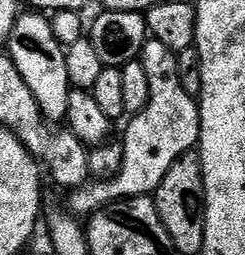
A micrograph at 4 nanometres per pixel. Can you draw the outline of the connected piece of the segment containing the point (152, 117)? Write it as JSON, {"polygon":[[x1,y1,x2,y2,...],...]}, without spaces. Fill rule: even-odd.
{"polygon":[[150,38,139,60,146,66,146,79,150,81,150,102,146,110,127,121,128,129,122,135,124,157,120,173,114,180,91,185,96,200,123,202,135,196,152,196,162,178,166,178,166,170,200,143,200,105,197,97,186,94,182,86,178,53]]}

